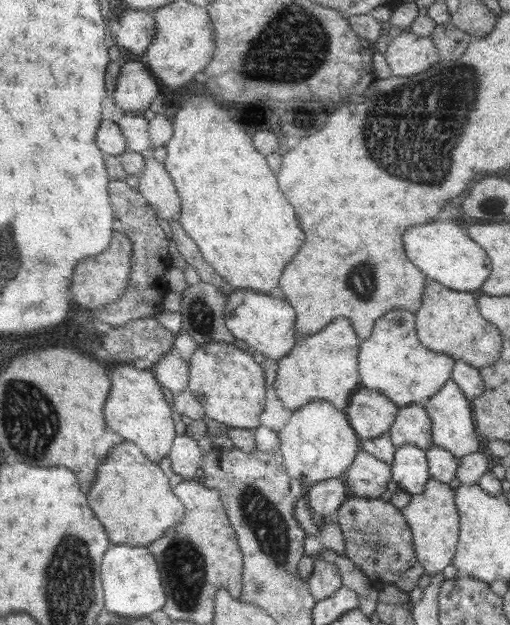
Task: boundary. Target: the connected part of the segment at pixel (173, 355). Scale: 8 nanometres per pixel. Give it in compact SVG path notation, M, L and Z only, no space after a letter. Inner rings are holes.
M177 350L166 354L160 364L152 368L159 382L176 396L191 387L191 365L186 363Z

